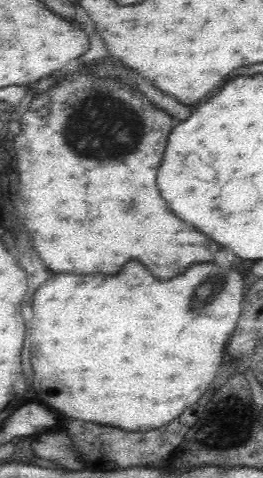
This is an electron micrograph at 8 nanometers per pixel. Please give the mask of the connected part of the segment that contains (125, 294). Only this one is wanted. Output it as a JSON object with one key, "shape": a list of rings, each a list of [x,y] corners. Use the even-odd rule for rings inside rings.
{"shape":[[[135,259],[127,261],[121,271],[113,277],[109,275],[57,275],[43,283],[39,291],[35,291],[33,299],[33,323],[26,330],[25,340],[30,340],[33,334],[33,353],[31,353],[31,363],[35,371],[35,393],[37,397],[49,405],[55,411],[61,411],[65,415],[71,415],[75,419],[83,421],[93,421],[101,425],[113,425],[123,431],[151,431],[157,429],[169,421],[173,421],[177,415],[181,415],[189,405],[197,403],[201,395],[208,391],[209,381],[219,371],[223,363],[223,352],[227,342],[233,335],[233,331],[239,323],[242,305],[244,303],[243,295],[245,293],[245,277],[239,269],[232,266],[231,269],[217,266],[214,261],[205,261],[205,263],[195,263],[191,265],[183,275],[173,277],[171,281],[159,281],[155,279],[141,263]]]}

